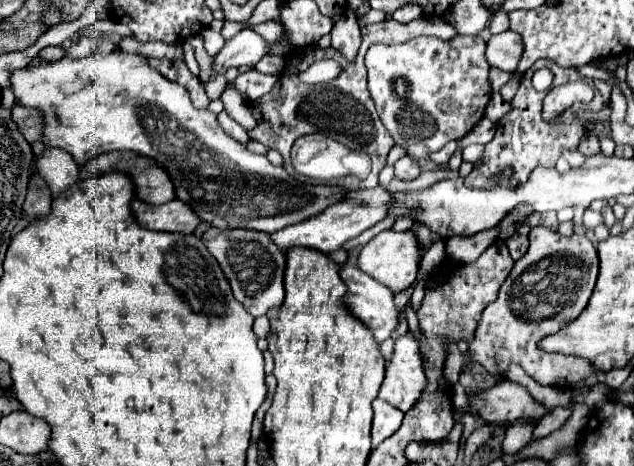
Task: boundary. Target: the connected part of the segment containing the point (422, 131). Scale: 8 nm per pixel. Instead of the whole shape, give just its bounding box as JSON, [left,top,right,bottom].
[365,35,491,159]

